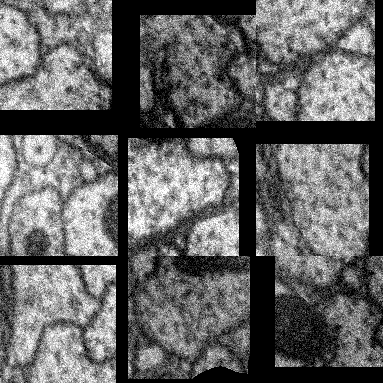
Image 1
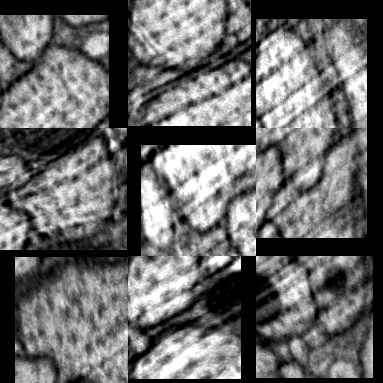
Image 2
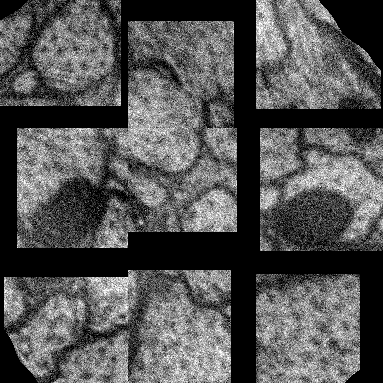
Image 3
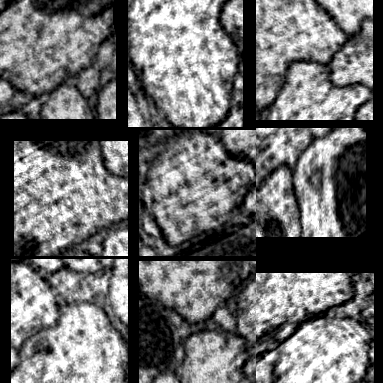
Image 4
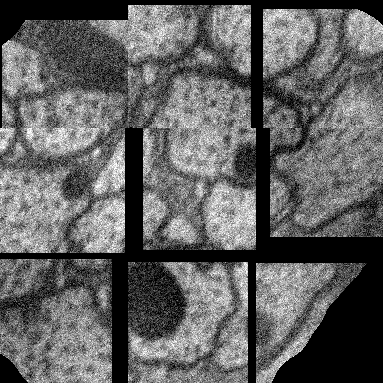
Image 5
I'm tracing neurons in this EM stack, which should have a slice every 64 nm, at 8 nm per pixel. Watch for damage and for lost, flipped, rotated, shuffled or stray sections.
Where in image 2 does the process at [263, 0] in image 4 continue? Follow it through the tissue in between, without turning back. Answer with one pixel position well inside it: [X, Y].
[317, 226]

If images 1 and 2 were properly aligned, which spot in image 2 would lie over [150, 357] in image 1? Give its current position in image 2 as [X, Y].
[96, 46]

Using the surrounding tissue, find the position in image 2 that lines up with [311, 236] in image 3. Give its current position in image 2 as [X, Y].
[232, 309]

